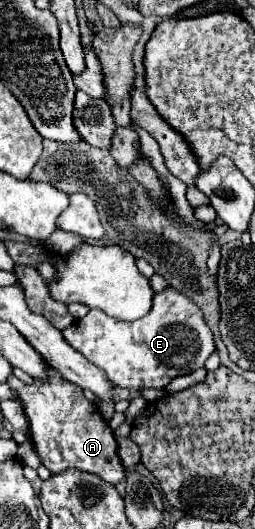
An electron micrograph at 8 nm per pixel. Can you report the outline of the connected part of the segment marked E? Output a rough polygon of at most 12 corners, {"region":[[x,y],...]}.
{"region":[[169,286],[125,322],[103,310],[61,334],[111,382],[161,390],[215,352]]}

